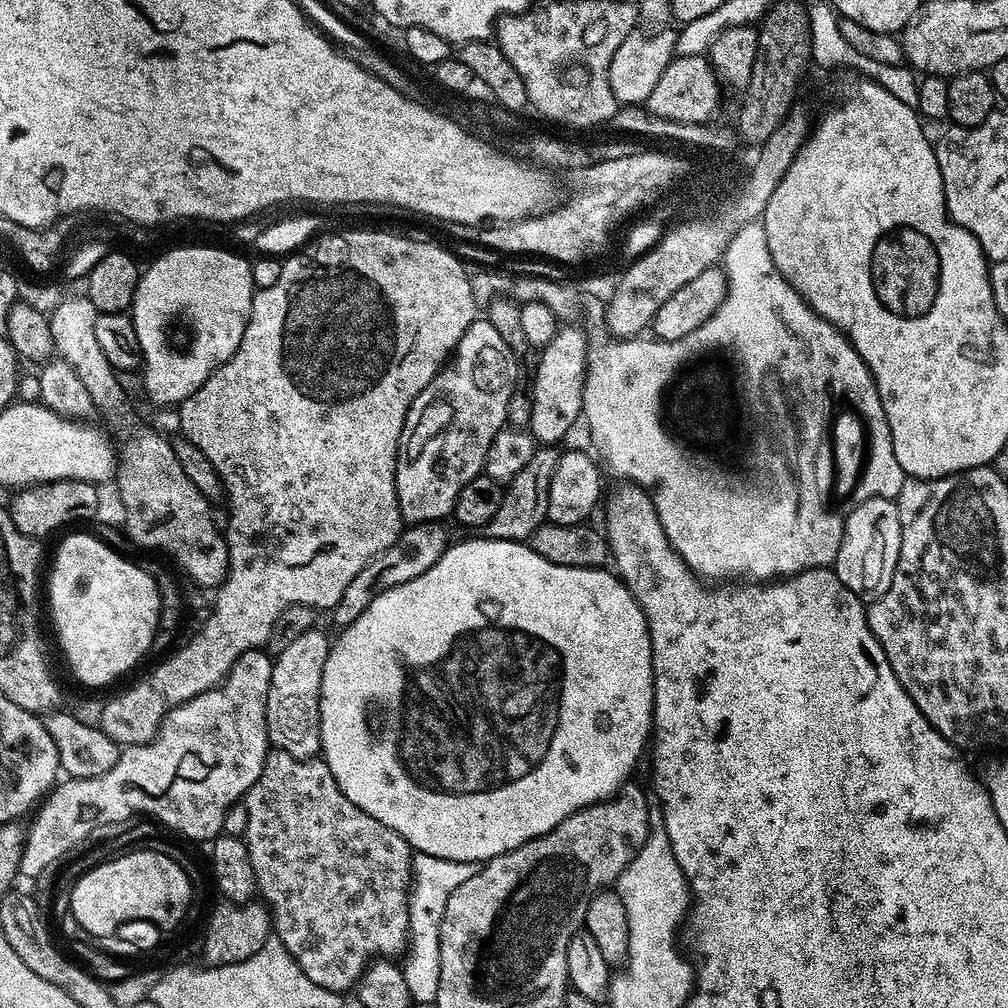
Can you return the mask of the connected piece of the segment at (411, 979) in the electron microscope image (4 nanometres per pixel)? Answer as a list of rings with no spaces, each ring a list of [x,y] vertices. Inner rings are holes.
[[[413,855],[408,895],[409,949],[402,967],[406,986],[417,1005],[433,1005],[437,998],[441,974],[441,922],[448,898],[463,882],[474,878],[482,867],[482,862],[454,862],[453,859],[434,858],[433,855]]]

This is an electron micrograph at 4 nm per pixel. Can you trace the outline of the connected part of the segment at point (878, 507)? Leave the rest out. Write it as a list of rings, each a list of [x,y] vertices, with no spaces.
[[[872,496],[859,501],[852,513],[844,516],[842,546],[834,561],[834,571],[842,586],[865,602],[877,600],[890,586],[902,546],[902,522],[898,522],[895,500]]]

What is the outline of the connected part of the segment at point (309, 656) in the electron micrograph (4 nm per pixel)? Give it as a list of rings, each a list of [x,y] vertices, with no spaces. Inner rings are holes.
[[[319,627],[303,632],[274,657],[272,685],[266,698],[268,742],[273,749],[299,760],[313,759],[320,752],[320,691],[322,670],[330,647],[330,636]]]

